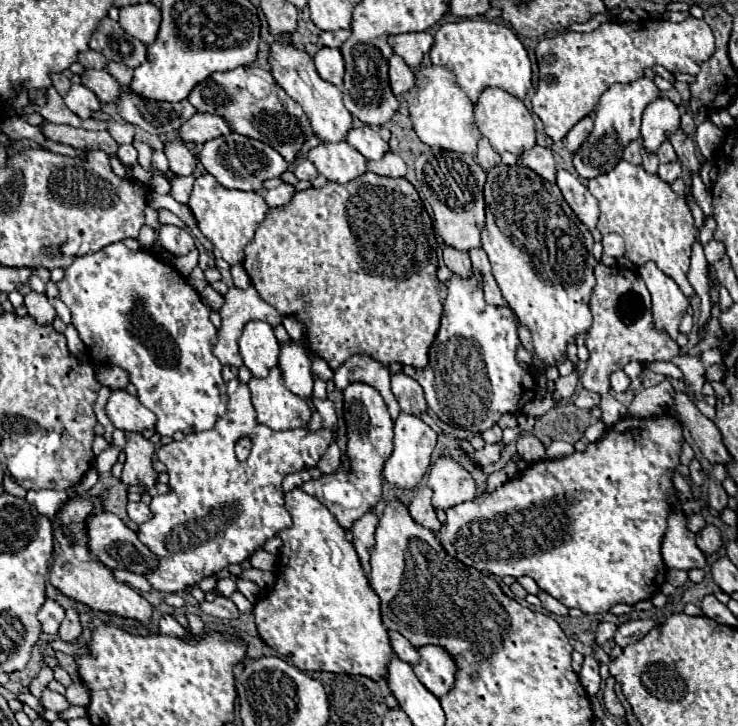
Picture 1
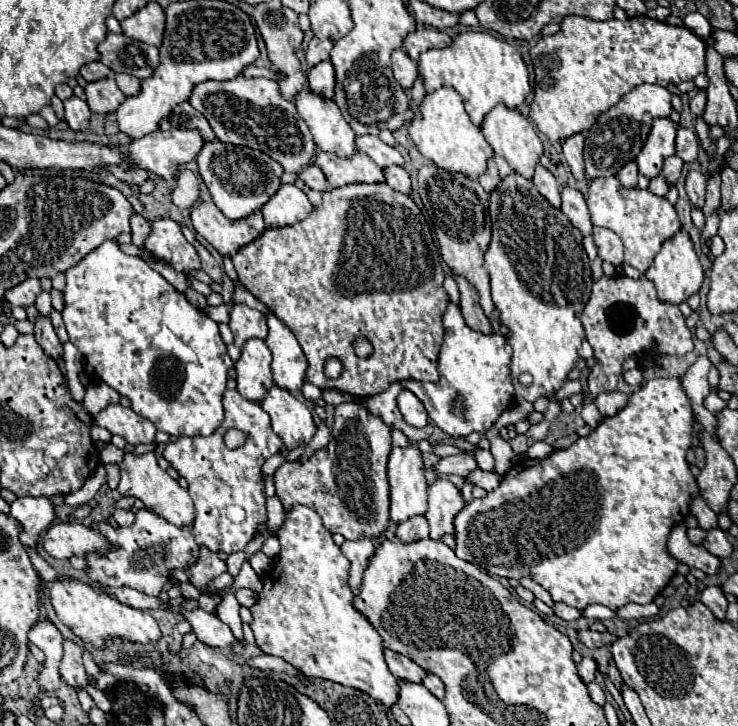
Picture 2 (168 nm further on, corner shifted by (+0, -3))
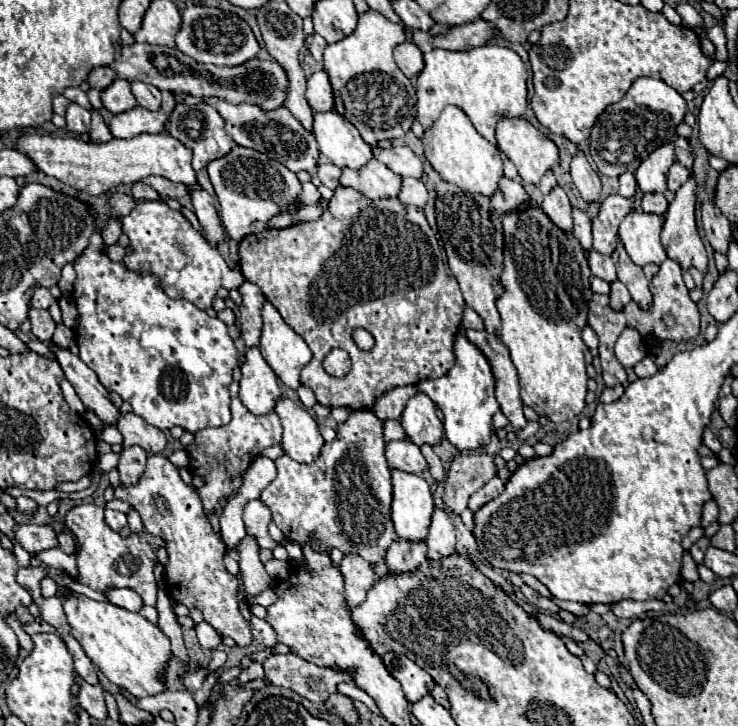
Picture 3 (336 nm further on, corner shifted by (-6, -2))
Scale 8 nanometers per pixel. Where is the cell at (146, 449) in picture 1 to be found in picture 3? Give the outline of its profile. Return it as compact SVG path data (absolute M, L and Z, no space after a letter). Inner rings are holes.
M149 455L141 481L133 487L115 487L115 499L129 503L141 515L145 531L165 541L165 591L171 601L181 603L187 609L201 609L205 623L221 637L231 637L239 647L251 645L251 627L237 603L239 579L223 565L225 543L213 531L199 495L195 495L179 477L179 469L163 455Z

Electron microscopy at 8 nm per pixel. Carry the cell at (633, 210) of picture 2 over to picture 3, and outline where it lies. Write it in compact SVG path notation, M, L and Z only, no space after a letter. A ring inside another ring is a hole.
M631 211L619 225L619 235L633 263L639 267L647 263L661 265L667 253L659 241L663 215L645 215L643 211Z

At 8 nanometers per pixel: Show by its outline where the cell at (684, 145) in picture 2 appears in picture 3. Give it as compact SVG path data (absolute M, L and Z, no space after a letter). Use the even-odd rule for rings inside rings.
M677 137L673 147L675 147L675 161L681 163L683 167L691 169L691 165L693 165L693 149L691 149L689 141L685 137Z

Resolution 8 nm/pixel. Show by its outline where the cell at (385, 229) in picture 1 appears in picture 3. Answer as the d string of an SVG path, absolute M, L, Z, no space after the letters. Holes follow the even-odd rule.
M337 187L327 211L317 221L247 235L239 243L239 265L243 277L263 291L283 321L309 345L313 357L301 369L299 381L311 387L317 403L325 407L371 409L383 393L399 385L415 385L423 379L441 377L455 363L453 341L463 321L465 301L457 283L445 271L439 243L419 207L405 207L399 199L369 201L351 187ZM403 299L411 301L417 309L407 319L399 313ZM355 329L367 329L375 337L371 351L357 347L353 341ZM331 349L349 353L351 369L345 377L333 377L323 369L323 359Z

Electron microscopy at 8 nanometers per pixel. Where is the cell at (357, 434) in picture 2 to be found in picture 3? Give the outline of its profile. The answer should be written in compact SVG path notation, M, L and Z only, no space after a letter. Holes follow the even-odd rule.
M353 411L351 417L339 427L337 439L333 441L333 457L339 459L321 459L321 465L301 465L291 457L277 457L277 477L263 489L261 501L271 511L271 521L283 531L287 541L299 545L311 545L315 541L317 551L339 549L343 555L361 555L369 565L383 561L389 545L395 541L393 521L389 519L391 503L391 469L385 461L385 441L383 441L383 423L371 411Z

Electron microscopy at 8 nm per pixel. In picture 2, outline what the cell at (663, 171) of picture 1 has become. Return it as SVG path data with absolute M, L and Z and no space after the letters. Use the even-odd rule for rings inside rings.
M659 174L659 176L651 178L649 190L651 190L651 192L655 192L657 196L667 196L667 192L669 192L669 182L667 182L667 178L665 178L663 174Z

